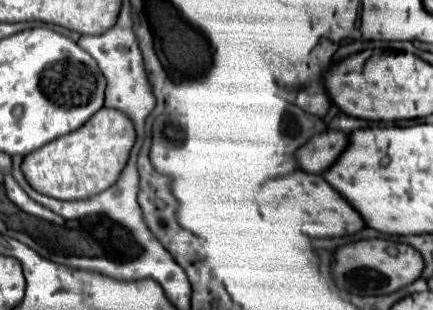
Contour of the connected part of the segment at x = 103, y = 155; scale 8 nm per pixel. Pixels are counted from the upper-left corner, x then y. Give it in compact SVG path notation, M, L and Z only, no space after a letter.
M102 108L96 112L96 116L92 116L92 120L88 120L88 124L84 124L84 128L78 128L76 132L70 132L68 136L62 136L44 148L38 148L32 152L32 156L26 156L22 170L32 188L46 196L62 200L90 198L104 192L118 180L134 142L136 130L132 120L128 120L124 112Z

